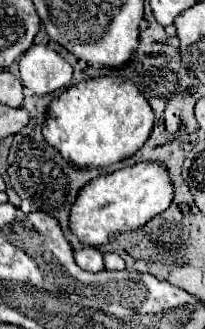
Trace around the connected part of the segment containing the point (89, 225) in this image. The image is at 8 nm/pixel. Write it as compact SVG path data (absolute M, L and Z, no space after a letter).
M142 162L118 172L98 176L80 188L72 204L68 226L82 246L100 248L118 232L138 232L154 216L162 214L172 202L172 184L168 172L156 162Z

